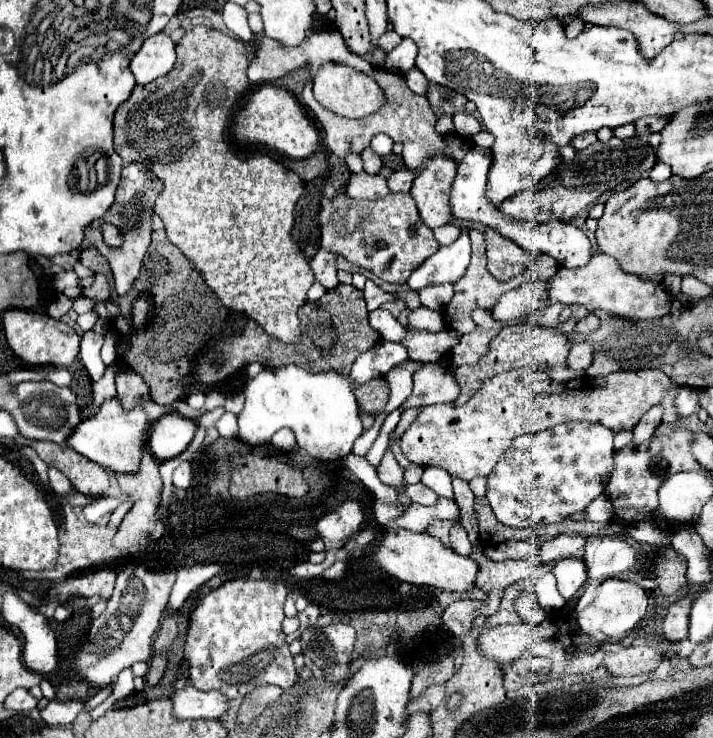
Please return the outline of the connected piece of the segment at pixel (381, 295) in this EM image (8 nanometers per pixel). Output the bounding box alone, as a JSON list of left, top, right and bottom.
[363,281,391,311]

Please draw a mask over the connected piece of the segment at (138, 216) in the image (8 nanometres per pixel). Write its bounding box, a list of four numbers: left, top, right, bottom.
[87,163,163,297]

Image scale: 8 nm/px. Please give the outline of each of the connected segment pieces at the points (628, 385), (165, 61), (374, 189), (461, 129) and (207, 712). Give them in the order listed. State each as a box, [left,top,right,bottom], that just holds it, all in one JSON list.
[[401,367,671,483],[131,33,175,85],[347,171,389,199],[453,113,481,135],[173,685,229,719]]

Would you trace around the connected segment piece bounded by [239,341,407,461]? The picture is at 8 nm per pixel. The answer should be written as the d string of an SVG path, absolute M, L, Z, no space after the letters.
M379 341L371 351L357 357L349 377L341 377L335 371L311 373L299 365L265 369L243 389L245 407L239 413L239 439L249 445L263 445L271 441L275 431L287 427L293 431L299 447L309 455L323 461L341 459L351 453L355 439L363 433L353 387L373 377L387 375L391 367L405 359L407 351L403 351L399 343Z

